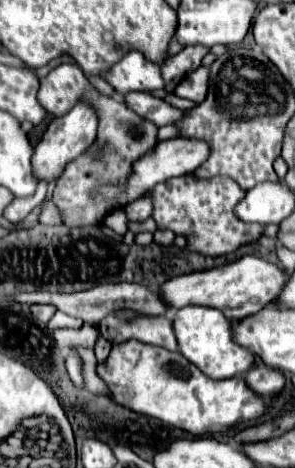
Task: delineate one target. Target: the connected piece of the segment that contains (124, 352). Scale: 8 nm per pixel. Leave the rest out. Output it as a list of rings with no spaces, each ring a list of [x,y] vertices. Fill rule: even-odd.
[[[137,339],[113,345],[109,357],[103,363],[97,363],[97,375],[105,381],[111,397],[119,405],[165,421],[191,435],[227,431],[227,427],[233,427],[239,421],[251,421],[263,415],[261,397],[253,395],[251,389],[245,389],[241,379],[209,379],[181,353],[147,345]]]

